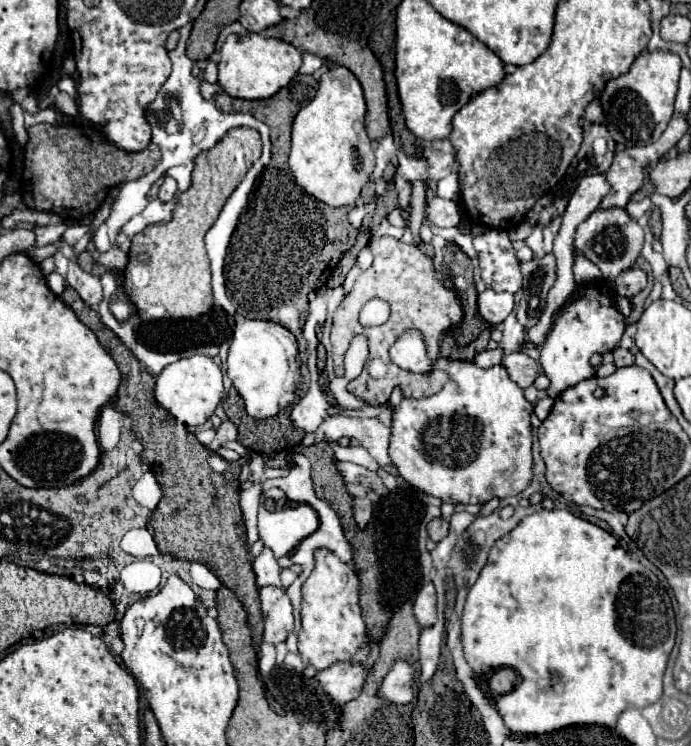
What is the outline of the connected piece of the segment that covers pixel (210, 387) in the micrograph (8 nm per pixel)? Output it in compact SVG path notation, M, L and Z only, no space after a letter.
M189 356L189 358L177 360L157 376L155 398L167 412L171 412L185 426L189 428L203 426L213 416L217 404L223 398L221 368L209 356Z

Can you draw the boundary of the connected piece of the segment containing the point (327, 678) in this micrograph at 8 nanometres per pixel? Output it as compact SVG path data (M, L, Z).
M333 664L331 668L317 672L315 680L331 702L341 706L359 696L367 672L369 670L365 670L361 664Z

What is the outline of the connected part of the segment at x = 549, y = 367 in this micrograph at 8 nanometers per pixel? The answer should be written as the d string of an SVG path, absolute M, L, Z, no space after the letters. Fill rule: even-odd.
M603 280L589 282L589 284L583 284L577 290L575 298L569 304L565 304L563 310L557 314L553 330L549 332L545 344L541 346L541 366L551 380L551 386L547 390L547 394L551 398L557 398L563 390L575 386L577 382L595 376L595 370L589 364L589 358L595 352L617 348L617 344L625 332L627 316L623 316L615 308L613 296L615 294L607 282L603 282Z

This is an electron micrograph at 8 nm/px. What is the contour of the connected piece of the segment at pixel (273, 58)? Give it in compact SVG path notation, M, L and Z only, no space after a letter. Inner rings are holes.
M231 34L221 48L219 60L219 80L221 90L233 98L241 100L261 100L271 98L277 90L287 86L301 66L303 54L283 40L265 38L261 34Z

